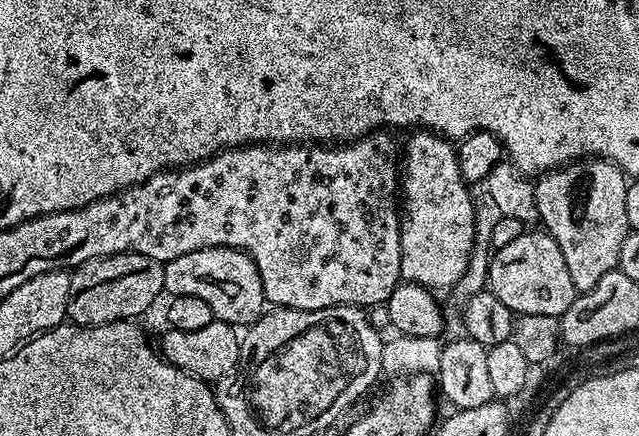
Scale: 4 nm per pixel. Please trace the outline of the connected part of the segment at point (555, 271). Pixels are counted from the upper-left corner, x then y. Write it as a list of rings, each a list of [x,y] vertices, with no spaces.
[[[524,232],[520,236],[516,236],[516,240],[512,240],[512,244],[504,244],[504,248],[494,250],[492,256],[494,259],[490,262],[488,288],[497,296],[500,304],[506,304],[515,315],[539,314],[558,318],[574,302],[576,291],[572,284],[572,276],[568,276],[568,264],[564,264],[564,252],[560,252],[560,248],[551,234]]]

